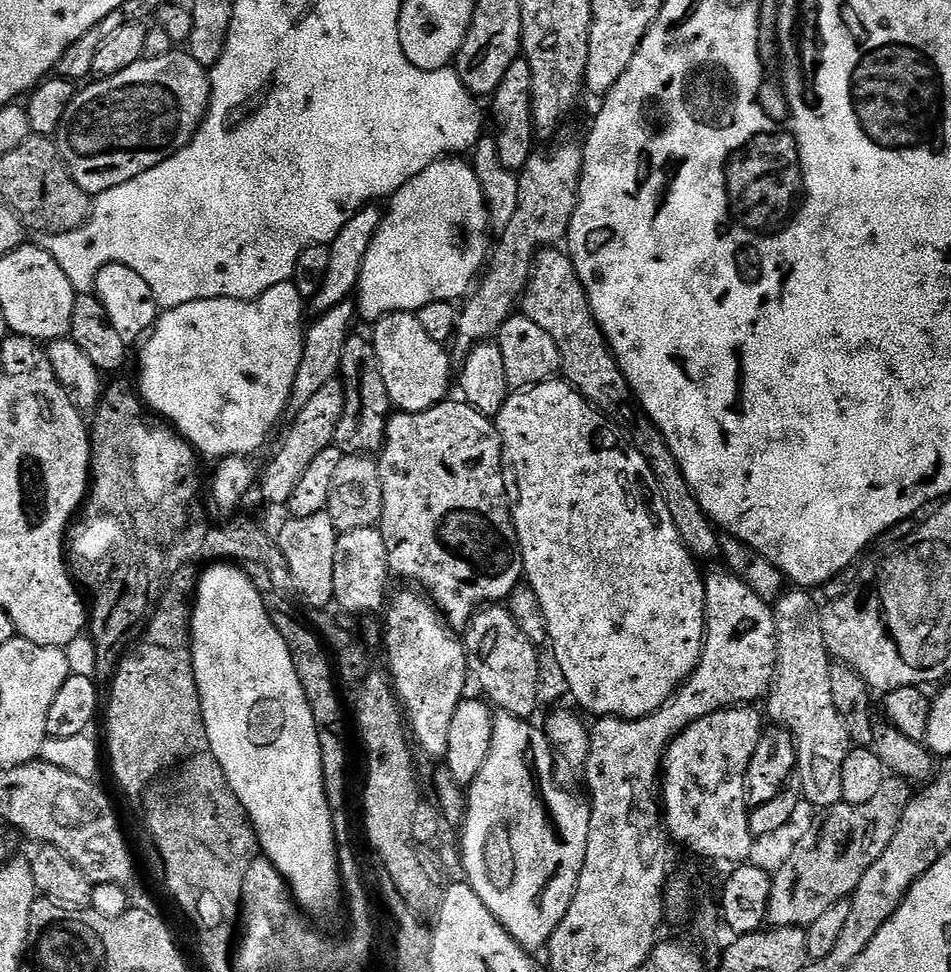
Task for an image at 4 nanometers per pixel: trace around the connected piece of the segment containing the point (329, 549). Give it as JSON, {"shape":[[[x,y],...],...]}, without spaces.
{"shape":[[[325,510],[323,512],[319,512],[318,514],[314,514],[314,518],[288,518],[285,519],[285,521],[285,524],[280,528],[280,533],[275,533],[274,539],[276,545],[280,547],[280,553],[282,554],[282,558],[284,559],[284,563],[286,565],[286,572],[289,572],[289,574],[292,575],[292,580],[296,583],[297,590],[304,595],[304,600],[310,607],[324,608],[327,604],[331,605],[333,603],[332,591],[334,590],[334,546],[336,545],[336,537],[338,533],[336,531],[336,527],[334,526],[334,522],[330,522],[330,514]]]}

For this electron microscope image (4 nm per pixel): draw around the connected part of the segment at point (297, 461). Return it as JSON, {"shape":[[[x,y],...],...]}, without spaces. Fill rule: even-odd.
{"shape":[[[339,379],[326,382],[326,386],[320,387],[318,391],[291,417],[292,425],[280,444],[280,449],[272,456],[272,461],[262,468],[262,475],[258,480],[258,492],[261,492],[272,504],[287,505],[290,494],[294,494],[294,486],[302,479],[304,473],[314,458],[322,454],[322,450],[333,447],[338,422],[342,418],[342,410],[346,402],[344,385]]]}

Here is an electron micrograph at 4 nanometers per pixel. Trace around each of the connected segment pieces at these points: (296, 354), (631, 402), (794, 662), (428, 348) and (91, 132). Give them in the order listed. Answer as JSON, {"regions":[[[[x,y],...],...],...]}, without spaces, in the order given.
{"regions":[[[[289,282],[266,290],[266,294],[262,294],[257,300],[227,300],[226,298],[199,300],[198,302],[186,302],[186,306],[161,311],[155,328],[148,333],[143,341],[142,347],[144,349],[140,352],[140,384],[138,383],[138,392],[142,397],[143,403],[147,404],[157,417],[170,422],[171,427],[197,453],[203,454],[205,452],[208,456],[216,456],[215,458],[226,456],[255,457],[255,452],[267,442],[268,435],[275,430],[276,423],[283,418],[284,411],[287,413],[290,408],[294,378],[298,374],[298,362],[302,362],[302,350],[304,349],[304,334],[306,331],[304,308],[306,312],[305,297],[301,296],[295,284]]],[[[553,246],[541,248],[536,253],[518,308],[526,318],[530,318],[530,322],[542,326],[542,330],[554,338],[560,355],[559,375],[617,429],[625,428],[633,436],[633,441],[646,439],[648,432],[640,425],[642,412],[638,401],[608,347],[608,341],[604,339],[604,331],[596,323],[586,290],[567,251]]],[[[804,590],[785,591],[775,601],[776,618],[776,675],[766,697],[768,704],[767,719],[777,727],[785,728],[796,742],[796,762],[798,778],[802,780],[800,787],[803,799],[806,799],[819,810],[827,810],[842,801],[842,762],[846,762],[846,754],[850,750],[850,728],[835,709],[830,690],[830,657],[824,645],[822,634],[821,609],[811,600]]],[[[391,312],[388,316],[381,316],[373,328],[376,329],[370,332],[370,339],[378,358],[382,382],[386,382],[393,405],[401,412],[425,412],[435,404],[444,403],[449,395],[448,382],[454,378],[454,364],[452,368],[448,361],[449,349],[434,342],[434,338],[422,330],[416,315],[410,312]]],[[[171,50],[160,57],[142,58],[134,62],[134,66],[126,66],[122,74],[96,80],[84,87],[77,91],[64,111],[56,128],[54,143],[70,178],[92,198],[106,190],[114,190],[114,186],[122,186],[122,182],[130,182],[130,178],[138,178],[138,174],[158,166],[185,148],[208,113],[212,97],[209,69],[203,68],[187,50]]]]}

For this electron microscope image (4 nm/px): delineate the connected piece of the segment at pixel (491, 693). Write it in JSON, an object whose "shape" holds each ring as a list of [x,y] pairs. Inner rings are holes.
{"shape":[[[485,606],[468,622],[462,632],[462,643],[468,654],[471,679],[480,683],[483,699],[493,709],[532,718],[540,700],[540,656],[537,645],[532,644],[518,630],[514,618],[504,606]]]}

